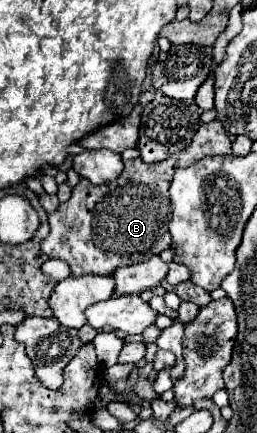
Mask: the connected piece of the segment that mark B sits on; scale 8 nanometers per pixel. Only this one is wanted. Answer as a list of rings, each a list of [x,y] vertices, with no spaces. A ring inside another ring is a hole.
[[[214,119],[212,123],[198,129],[194,141],[164,159],[162,163],[146,165],[142,159],[126,161],[124,171],[112,183],[92,185],[88,179],[72,189],[72,197],[60,203],[58,211],[48,217],[50,235],[40,243],[41,250],[50,259],[62,259],[70,265],[72,275],[112,275],[118,267],[128,267],[142,263],[160,251],[170,247],[168,223],[172,217],[168,187],[180,167],[190,167],[206,155],[230,155],[230,137],[222,123]],[[96,211],[96,235],[92,229],[92,217]]]

